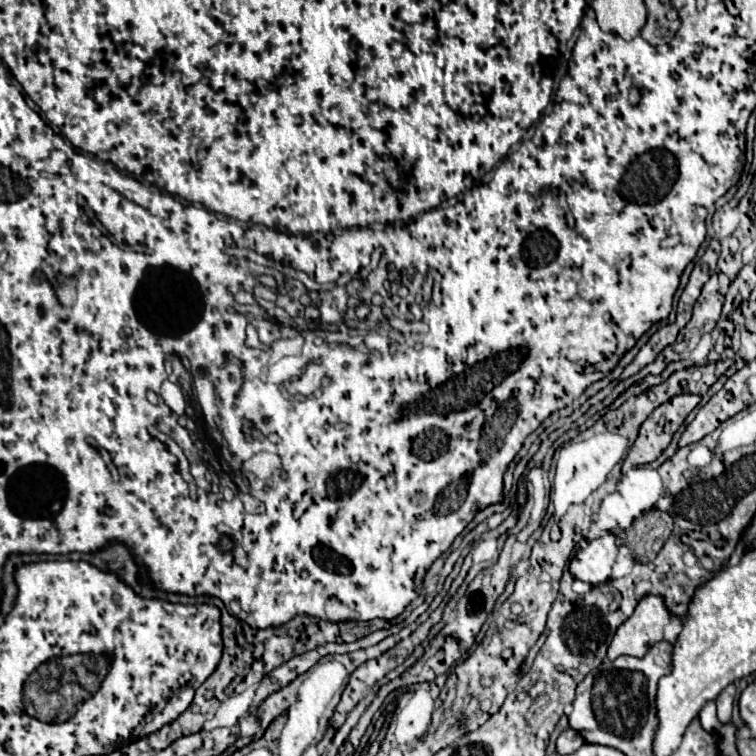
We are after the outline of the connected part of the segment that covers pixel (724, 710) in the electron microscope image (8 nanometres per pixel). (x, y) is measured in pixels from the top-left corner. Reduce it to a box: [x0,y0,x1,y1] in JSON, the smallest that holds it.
[717,684,735,724]

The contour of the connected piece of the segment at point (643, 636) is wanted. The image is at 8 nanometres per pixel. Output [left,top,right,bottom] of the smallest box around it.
[607,596,671,660]

